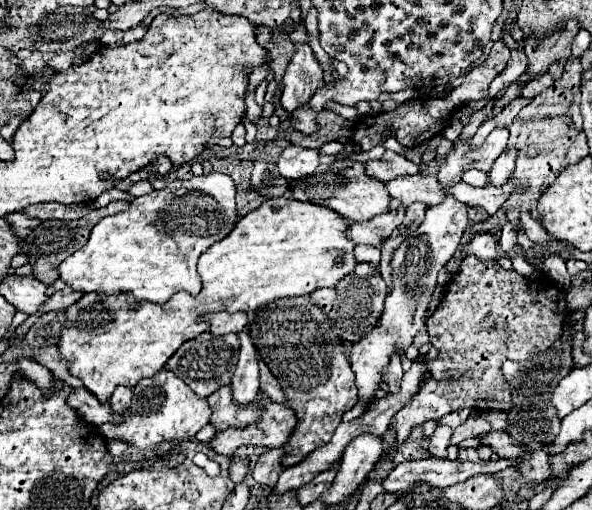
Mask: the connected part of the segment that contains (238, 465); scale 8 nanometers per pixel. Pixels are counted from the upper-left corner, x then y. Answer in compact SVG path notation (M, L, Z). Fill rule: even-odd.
M231 457L229 477L233 483L241 483L249 471L249 457Z

